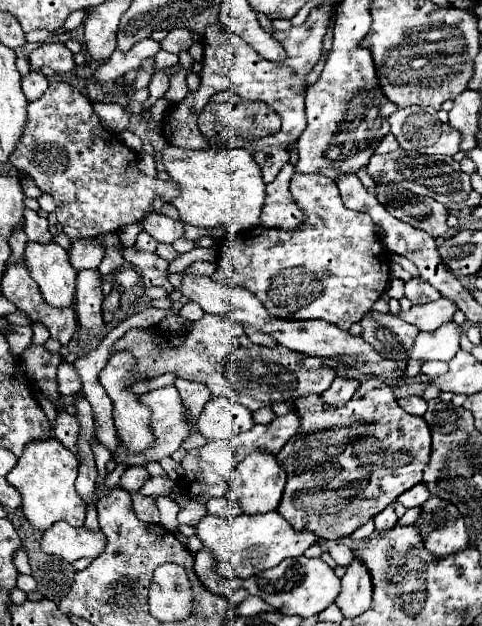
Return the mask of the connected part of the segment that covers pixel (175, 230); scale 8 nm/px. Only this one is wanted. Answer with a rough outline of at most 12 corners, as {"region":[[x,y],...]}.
{"region":[[150,213],[142,225],[156,241],[174,243],[184,233],[180,221]]}

